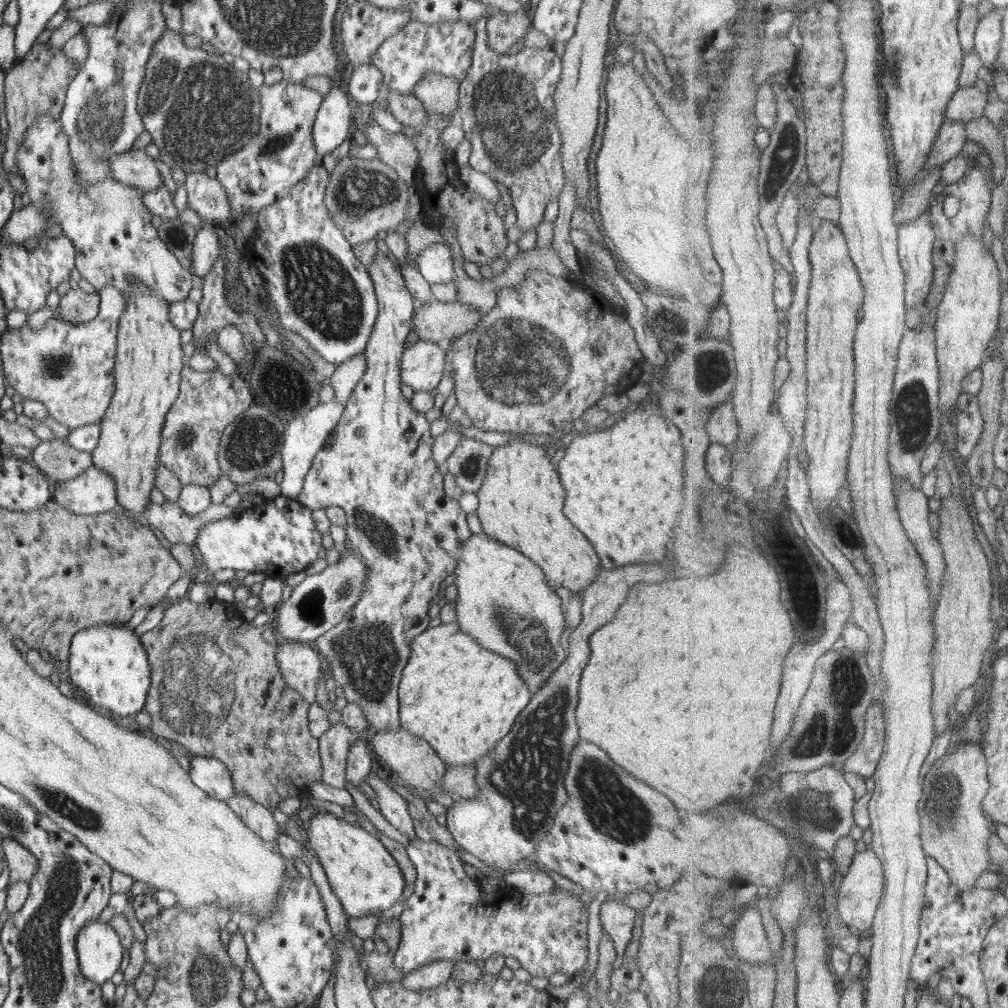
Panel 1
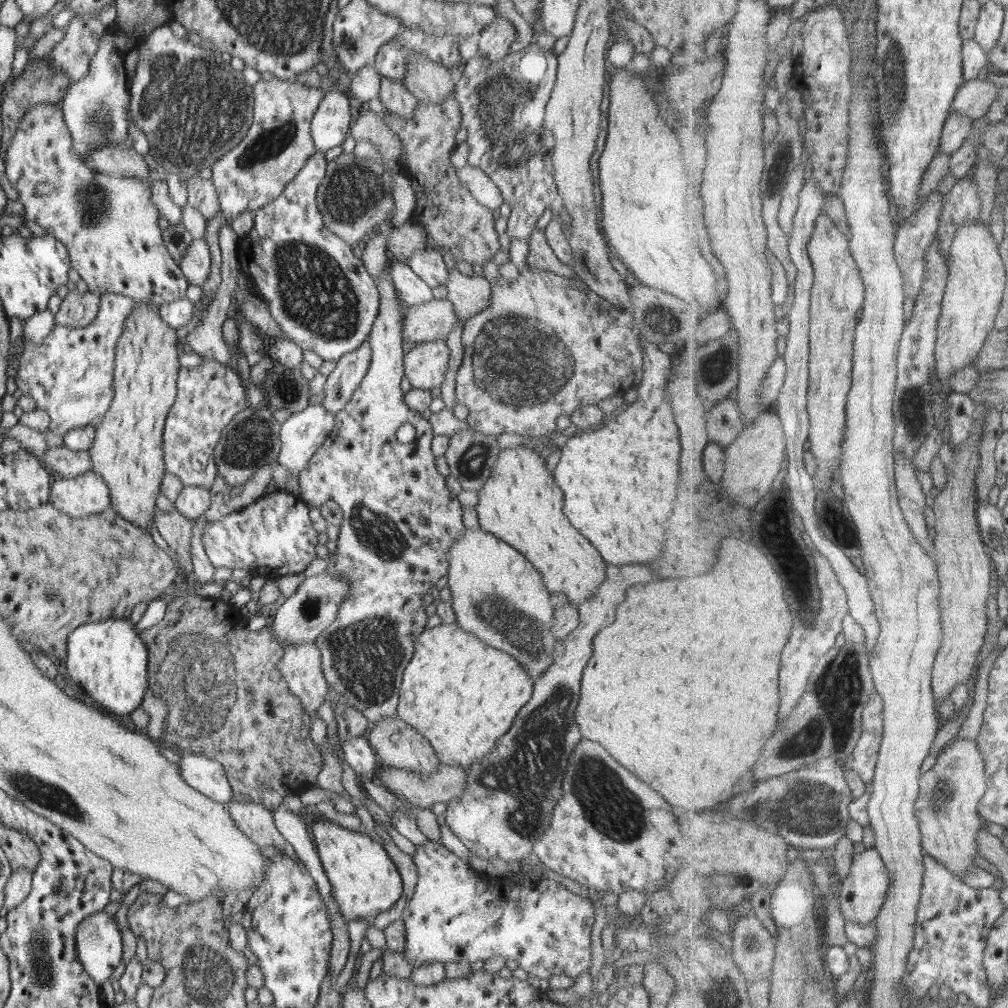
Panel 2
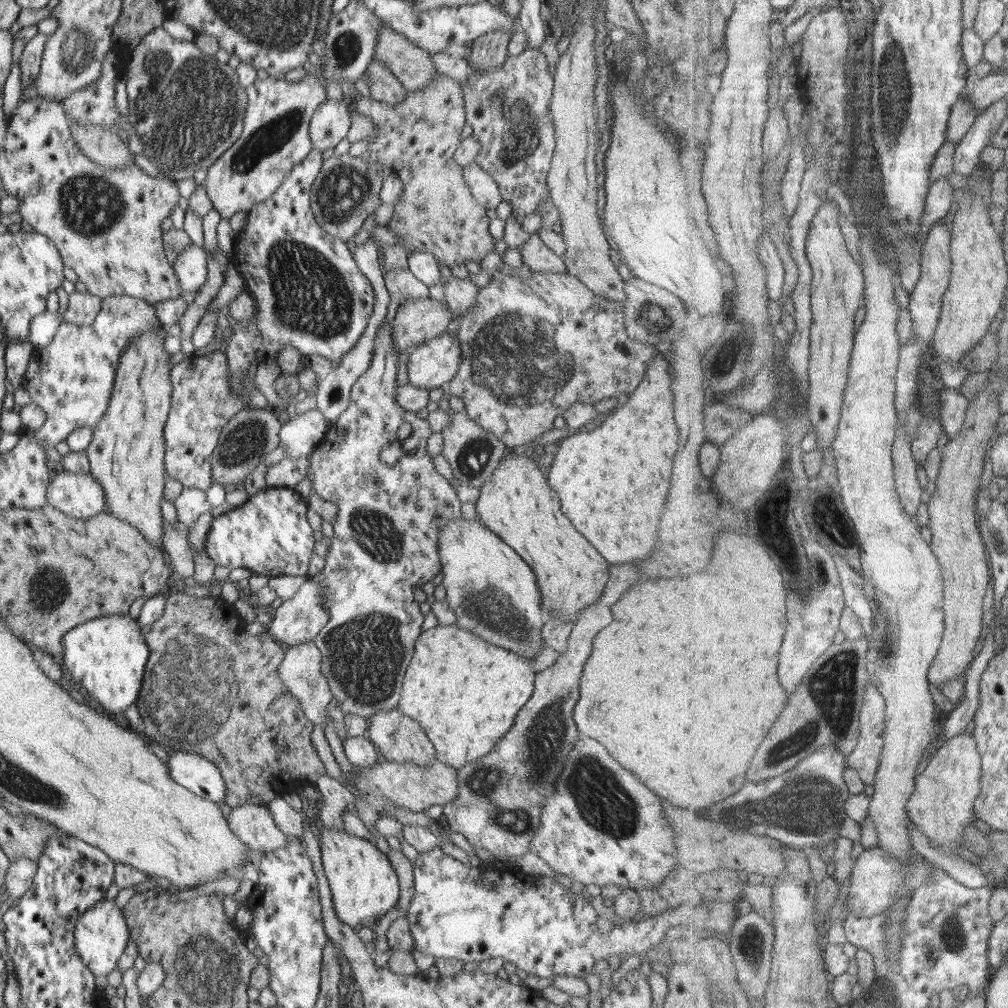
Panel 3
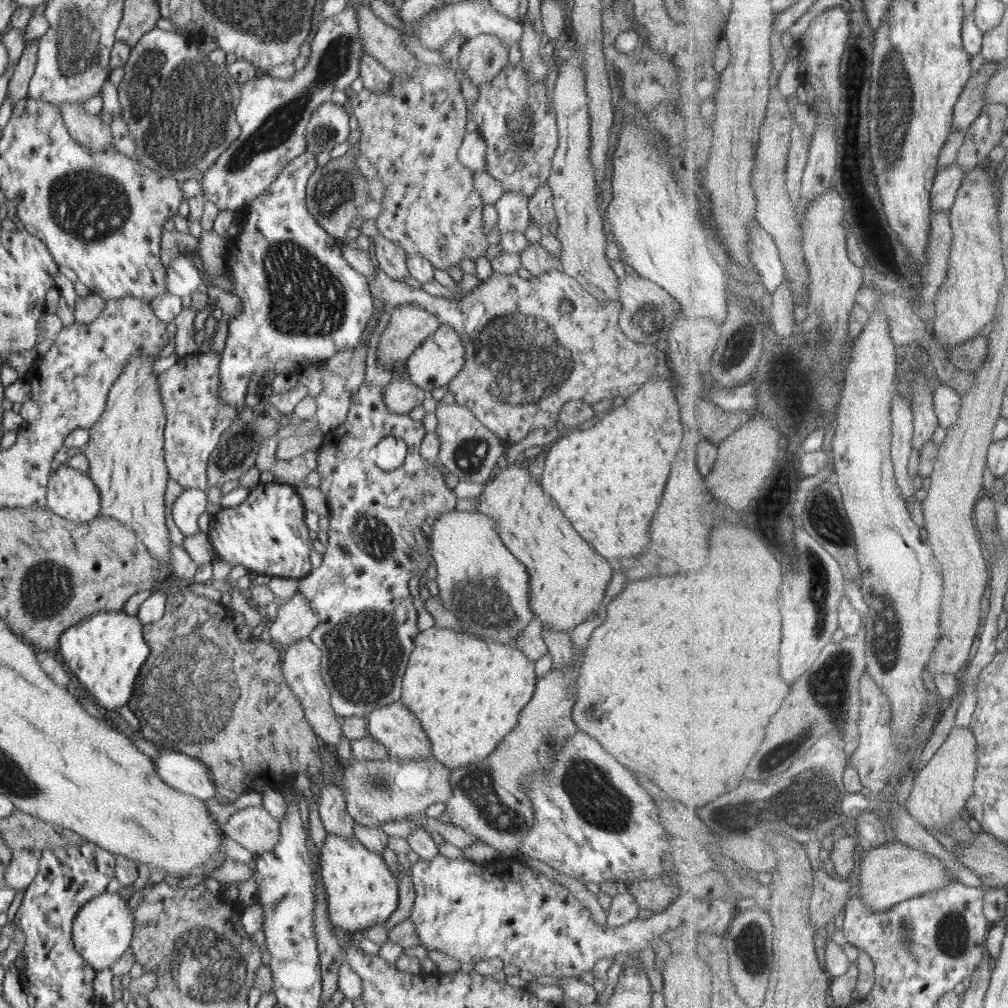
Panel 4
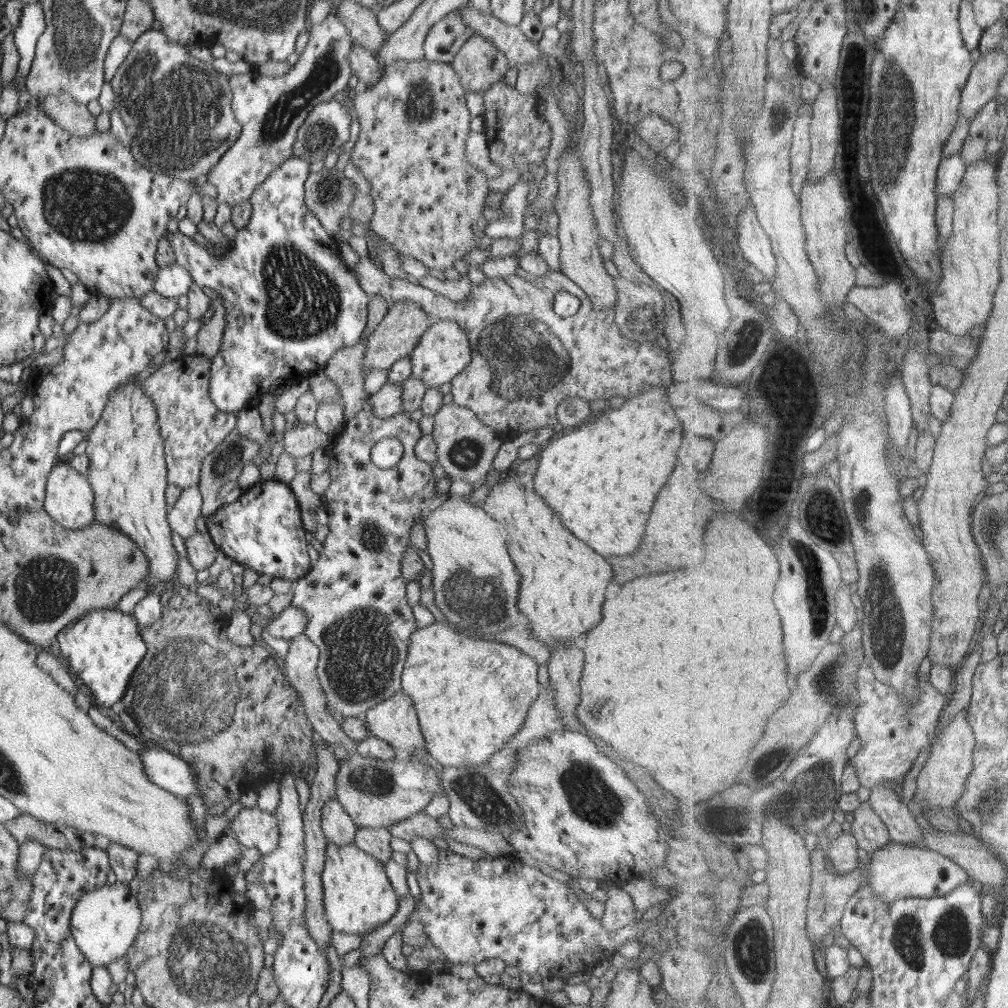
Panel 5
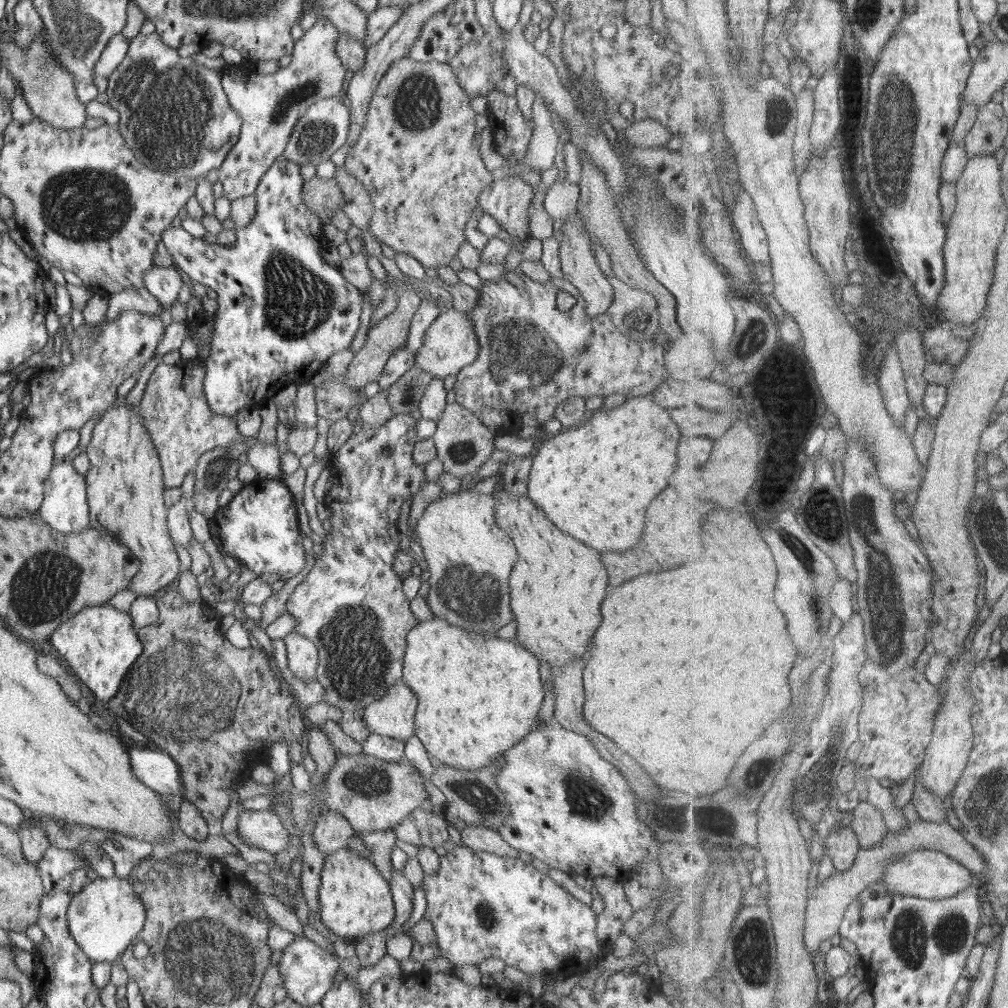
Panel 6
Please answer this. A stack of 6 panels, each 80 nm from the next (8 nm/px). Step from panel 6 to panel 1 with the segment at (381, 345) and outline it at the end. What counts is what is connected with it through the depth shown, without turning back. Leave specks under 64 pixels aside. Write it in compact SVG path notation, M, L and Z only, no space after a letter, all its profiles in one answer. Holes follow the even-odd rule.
M456 300L419 304L415 307L412 330L419 339L446 344L479 326L485 314L475 306Z

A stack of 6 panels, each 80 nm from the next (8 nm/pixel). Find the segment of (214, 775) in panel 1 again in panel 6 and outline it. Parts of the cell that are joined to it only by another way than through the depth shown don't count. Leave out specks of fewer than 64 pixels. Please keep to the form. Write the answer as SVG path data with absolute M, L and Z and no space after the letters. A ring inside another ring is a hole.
M131 746L129 759L133 775L138 777L153 791L164 794L183 794L180 767L164 751L156 751L144 746Z

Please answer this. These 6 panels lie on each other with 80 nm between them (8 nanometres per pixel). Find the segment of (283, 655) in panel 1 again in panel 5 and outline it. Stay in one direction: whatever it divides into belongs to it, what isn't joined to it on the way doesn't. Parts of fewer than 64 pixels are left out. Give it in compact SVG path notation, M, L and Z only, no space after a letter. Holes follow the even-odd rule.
M304 634L289 641L289 649L284 657L283 672L289 681L291 688L299 694L303 702L304 712L317 739L327 743L334 748L345 748L350 753L357 752L357 741L341 729L341 724L332 717L327 706L328 700L325 692L320 688L318 682L317 662L319 661L319 648Z

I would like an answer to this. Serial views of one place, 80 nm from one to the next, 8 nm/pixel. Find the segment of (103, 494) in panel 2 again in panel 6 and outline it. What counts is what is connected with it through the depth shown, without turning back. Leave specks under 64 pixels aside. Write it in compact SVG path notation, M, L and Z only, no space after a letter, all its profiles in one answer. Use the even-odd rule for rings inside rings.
M67 459L62 464L56 464L50 471L45 483L43 502L39 508L41 517L56 532L83 533L90 528L89 504L85 476L76 473Z

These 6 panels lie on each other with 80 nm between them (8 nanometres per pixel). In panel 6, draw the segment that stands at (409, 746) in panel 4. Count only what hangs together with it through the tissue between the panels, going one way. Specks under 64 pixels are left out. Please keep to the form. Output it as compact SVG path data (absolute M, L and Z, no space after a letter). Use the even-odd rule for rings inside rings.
M400 680L390 687L388 692L376 702L365 706L360 716L366 723L367 729L372 733L381 734L390 738L403 740L404 744L410 740L415 732L416 696L406 688L406 684Z

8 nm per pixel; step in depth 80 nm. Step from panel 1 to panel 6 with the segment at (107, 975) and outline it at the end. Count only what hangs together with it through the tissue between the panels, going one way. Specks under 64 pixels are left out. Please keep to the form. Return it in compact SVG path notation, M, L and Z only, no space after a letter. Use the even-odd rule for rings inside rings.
M99 877L86 883L82 891L72 897L66 912L69 933L84 955L94 963L117 962L144 927L146 918L147 910L130 880L117 877Z

